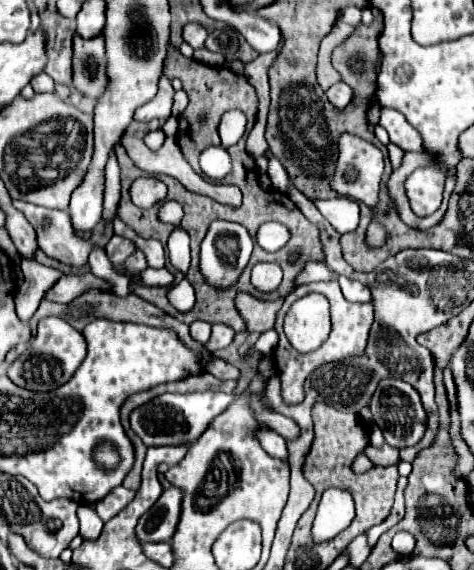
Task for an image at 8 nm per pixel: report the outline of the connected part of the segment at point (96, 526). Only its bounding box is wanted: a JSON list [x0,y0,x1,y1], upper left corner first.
[78,506,104,540]

